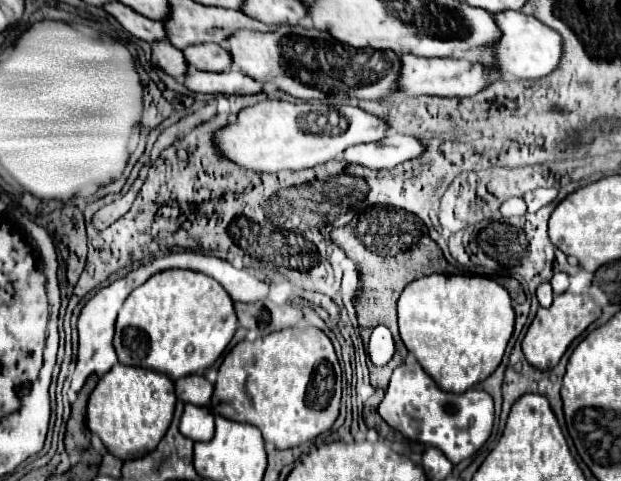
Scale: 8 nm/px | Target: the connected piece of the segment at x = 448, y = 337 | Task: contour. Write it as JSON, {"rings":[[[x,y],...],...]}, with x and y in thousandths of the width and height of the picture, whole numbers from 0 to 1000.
{"rings":[[[699,568],[659,588],[639,628],[639,659],[652,721],[671,742],[697,792],[726,817],[758,809],[804,763],[829,672],[829,651],[816,601],[791,576],[754,568]]]}

